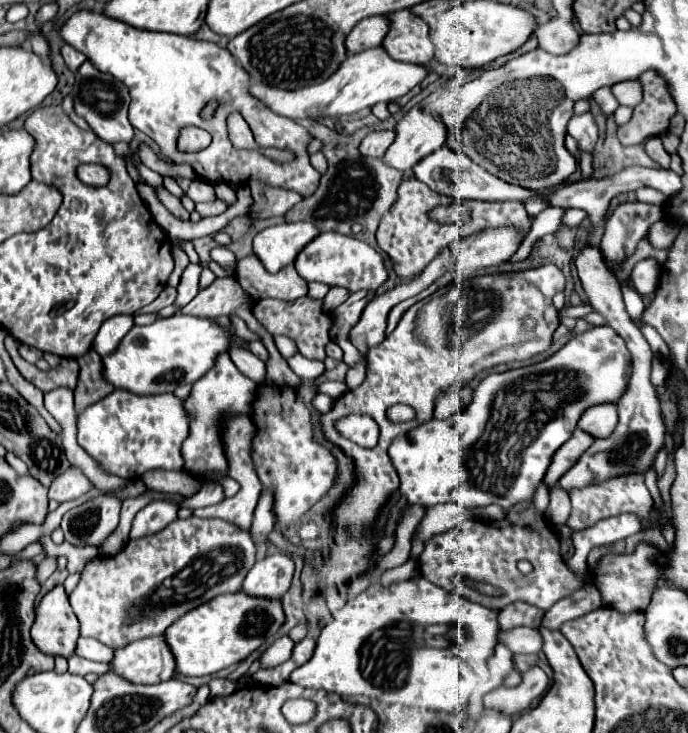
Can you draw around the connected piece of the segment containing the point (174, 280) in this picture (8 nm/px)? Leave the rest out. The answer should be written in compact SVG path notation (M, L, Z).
M173 245L173 259L175 259L175 269L173 269L171 277L169 277L169 285L171 285L171 287L177 287L183 269L189 265L189 257L187 257L187 253L181 249L181 245Z

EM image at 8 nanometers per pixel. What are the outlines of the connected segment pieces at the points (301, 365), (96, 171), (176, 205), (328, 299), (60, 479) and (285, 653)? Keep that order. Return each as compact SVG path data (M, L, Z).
M296 353L287 360L287 363L299 377L307 379L307 381L315 381L323 371L325 371L325 363L323 361L313 361L313 359L305 359L303 355Z
M83 165L77 169L77 175L83 183L89 185L107 185L111 179L111 171L105 165Z
M157 189L157 195L159 195L161 203L163 203L177 219L183 219L183 221L189 219L189 211L181 205L181 201L179 201L175 195L171 195L167 189Z
M331 287L329 293L327 293L325 299L323 299L323 309L325 309L327 313L331 313L331 311L337 309L341 303L345 303L347 297L349 297L349 293L345 293L343 287Z
M71 465L67 471L57 475L49 487L49 499L55 499L57 503L77 499L93 489L93 483L83 475L83 471L75 465Z
M283 635L279 639L275 639L271 643L271 647L263 653L261 657L261 667L271 667L271 665L279 665L283 661L287 661L291 657L291 649L293 649L293 639L289 635Z

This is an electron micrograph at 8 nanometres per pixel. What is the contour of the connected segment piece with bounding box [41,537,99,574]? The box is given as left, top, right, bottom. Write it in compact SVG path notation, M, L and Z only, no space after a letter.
M41 537L41 543L45 547L47 557L65 556L67 558L66 569L69 574L80 573L85 563L99 554L99 549L93 546L86 545L79 548L66 541L58 545L51 541L51 537Z

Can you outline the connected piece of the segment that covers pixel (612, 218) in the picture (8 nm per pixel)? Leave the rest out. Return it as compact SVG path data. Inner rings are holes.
M641 201L619 203L607 217L605 233L601 239L601 253L609 267L621 265L625 257L635 253L637 243L647 235L651 223L661 219L661 207Z

